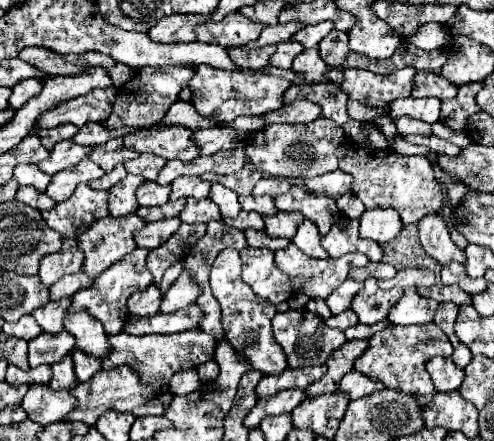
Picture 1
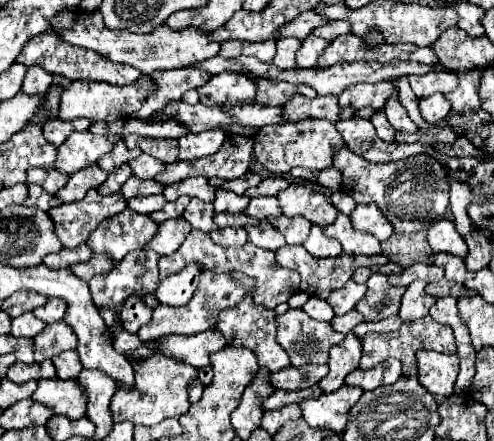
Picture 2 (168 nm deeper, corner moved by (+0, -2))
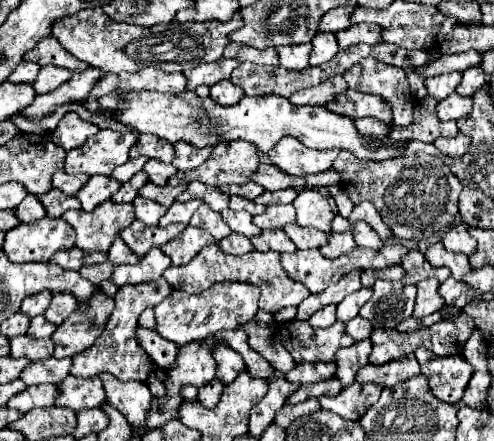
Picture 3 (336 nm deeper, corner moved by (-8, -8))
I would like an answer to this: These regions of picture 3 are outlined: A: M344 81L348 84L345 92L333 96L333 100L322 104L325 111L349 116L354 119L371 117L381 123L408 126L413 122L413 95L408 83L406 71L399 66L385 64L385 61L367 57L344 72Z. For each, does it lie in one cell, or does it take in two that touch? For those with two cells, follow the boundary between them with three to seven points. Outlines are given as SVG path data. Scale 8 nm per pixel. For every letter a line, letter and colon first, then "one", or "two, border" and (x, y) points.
A: two, border (349, 87), (357, 91), (378, 95), (388, 104), (391, 110), (392, 124)

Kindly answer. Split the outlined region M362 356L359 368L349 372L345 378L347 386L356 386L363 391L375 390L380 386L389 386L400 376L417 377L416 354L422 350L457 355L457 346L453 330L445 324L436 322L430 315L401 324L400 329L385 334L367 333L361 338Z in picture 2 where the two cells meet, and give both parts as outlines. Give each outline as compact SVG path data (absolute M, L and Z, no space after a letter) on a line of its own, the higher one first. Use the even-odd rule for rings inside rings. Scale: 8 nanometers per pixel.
M430 315L401 324L400 329L385 334L367 333L361 338L362 356L359 362L361 370L367 370L380 362L395 358L400 361L402 374L407 377L417 377L416 354L422 350L441 352L444 354L457 355L457 346L453 330L445 324L436 322Z
M392 358L367 370L361 370L360 367L352 370L352 372L349 372L348 377L345 378L345 383L347 386L356 386L363 391L369 391L380 386L394 384L402 375L400 361Z

